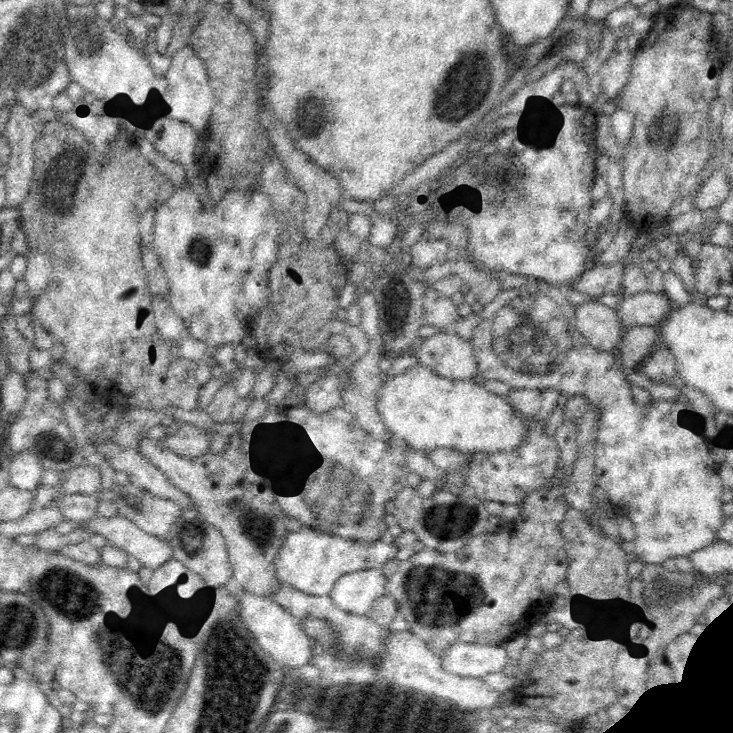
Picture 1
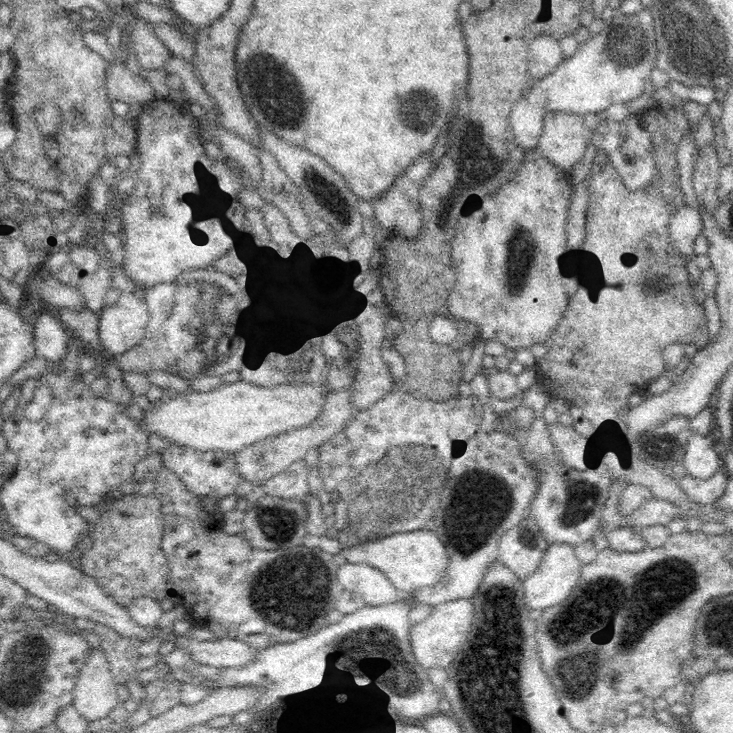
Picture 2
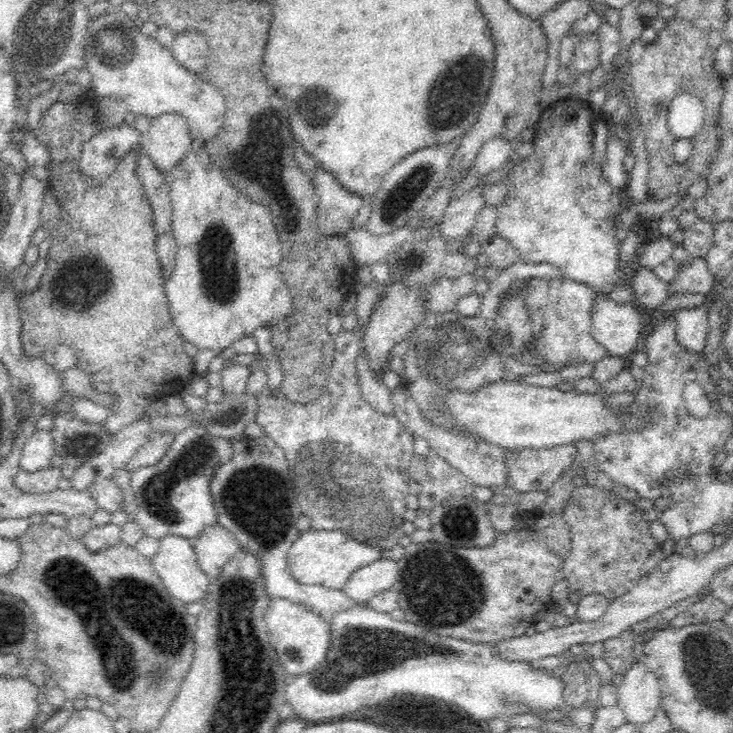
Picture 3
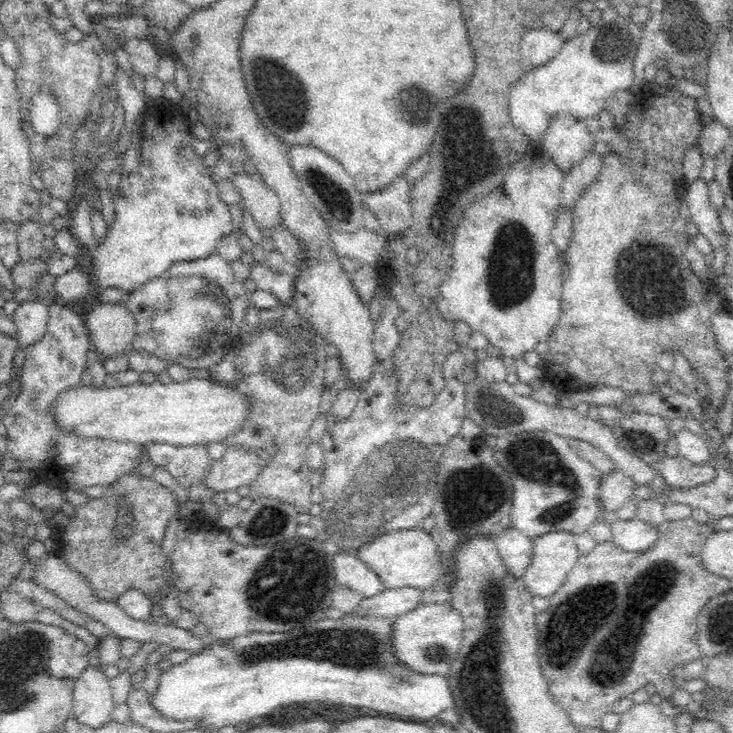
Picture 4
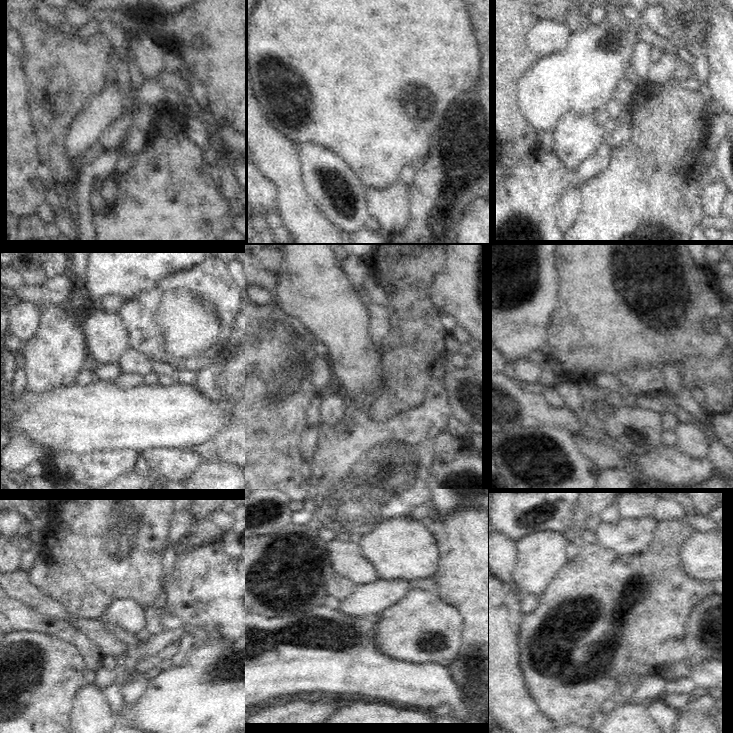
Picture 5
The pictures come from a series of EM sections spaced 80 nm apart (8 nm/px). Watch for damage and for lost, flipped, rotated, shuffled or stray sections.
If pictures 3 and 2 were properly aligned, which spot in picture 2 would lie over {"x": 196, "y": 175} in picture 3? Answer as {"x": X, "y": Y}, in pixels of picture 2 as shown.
{"x": 536, "y": 175}

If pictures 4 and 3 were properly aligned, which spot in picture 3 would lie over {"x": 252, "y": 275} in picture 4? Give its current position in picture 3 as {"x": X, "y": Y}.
{"x": 480, "y": 275}

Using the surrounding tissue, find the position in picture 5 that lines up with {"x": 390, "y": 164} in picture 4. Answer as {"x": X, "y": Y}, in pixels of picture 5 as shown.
{"x": 394, "y": 162}

